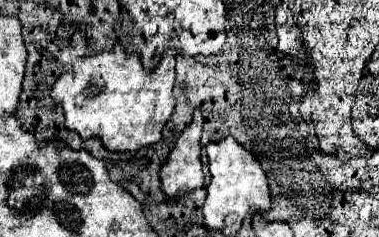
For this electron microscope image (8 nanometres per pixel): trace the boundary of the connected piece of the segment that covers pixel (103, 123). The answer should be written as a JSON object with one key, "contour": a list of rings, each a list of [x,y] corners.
{"contour":[[[119,45],[85,57],[77,71],[63,73],[51,97],[65,109],[65,127],[77,131],[81,139],[101,137],[109,151],[137,151],[161,139],[161,131],[175,107],[175,51],[169,49],[153,73],[147,73],[137,55],[127,55]]]}

